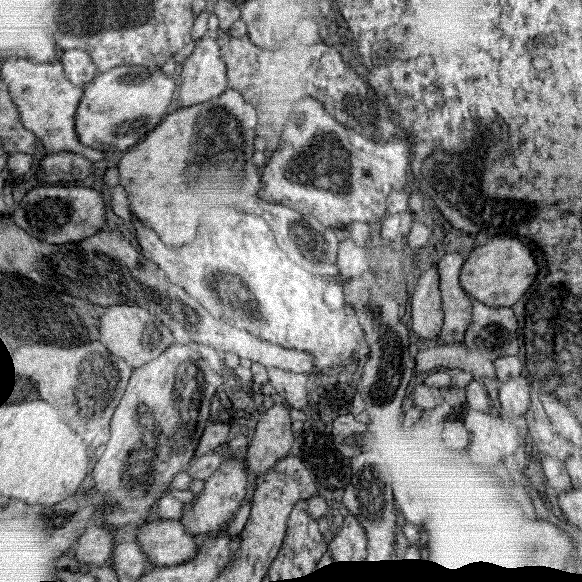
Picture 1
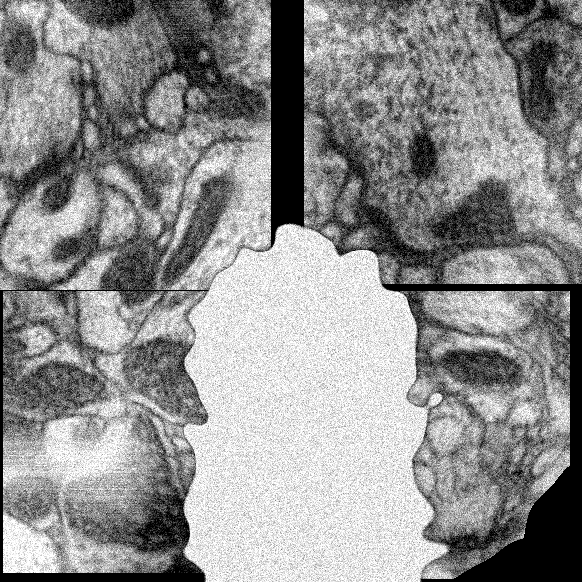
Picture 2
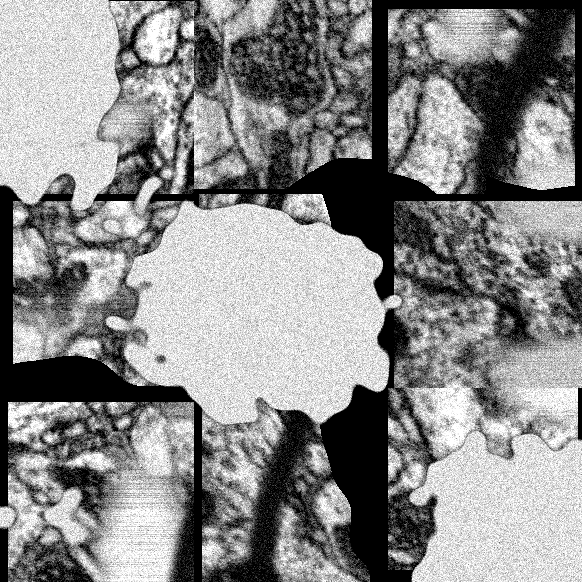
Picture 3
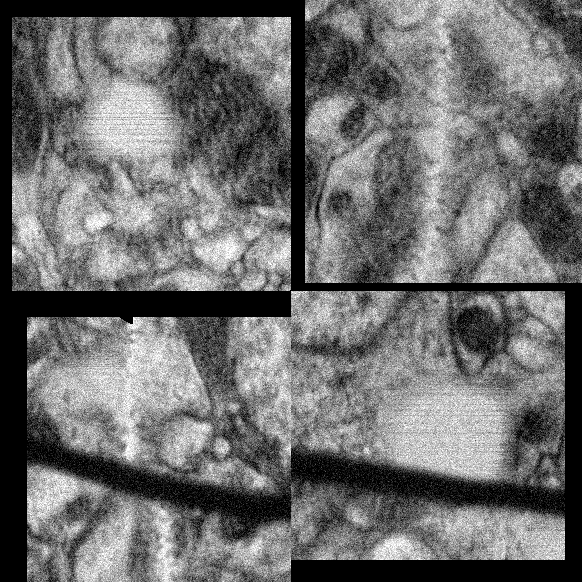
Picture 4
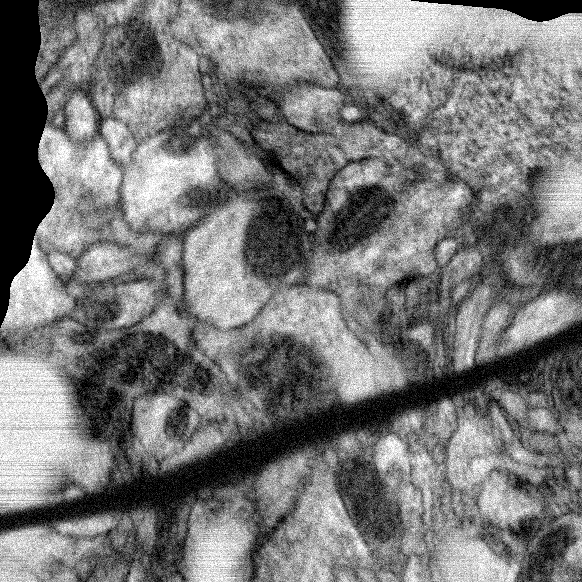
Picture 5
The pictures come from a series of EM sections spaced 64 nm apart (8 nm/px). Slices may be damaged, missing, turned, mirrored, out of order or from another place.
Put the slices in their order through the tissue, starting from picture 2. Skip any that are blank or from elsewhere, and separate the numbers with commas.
2, 3, 5, 4, 1

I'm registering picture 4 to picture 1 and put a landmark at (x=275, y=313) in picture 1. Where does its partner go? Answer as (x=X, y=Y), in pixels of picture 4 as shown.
(x=487, y=61)

